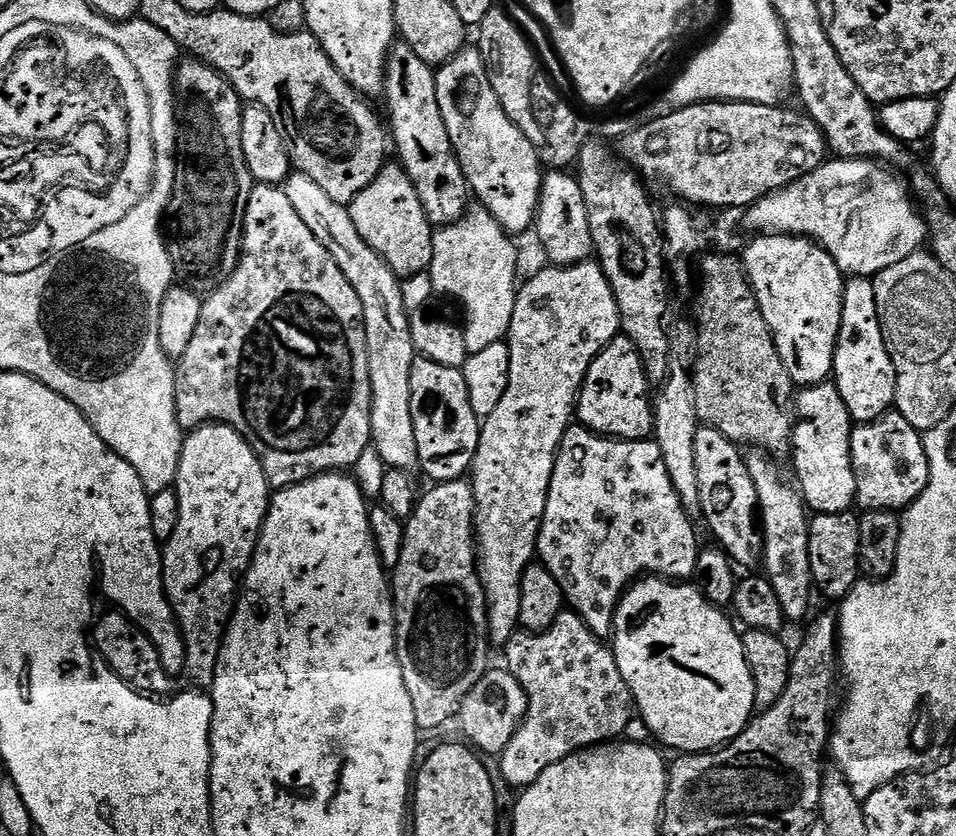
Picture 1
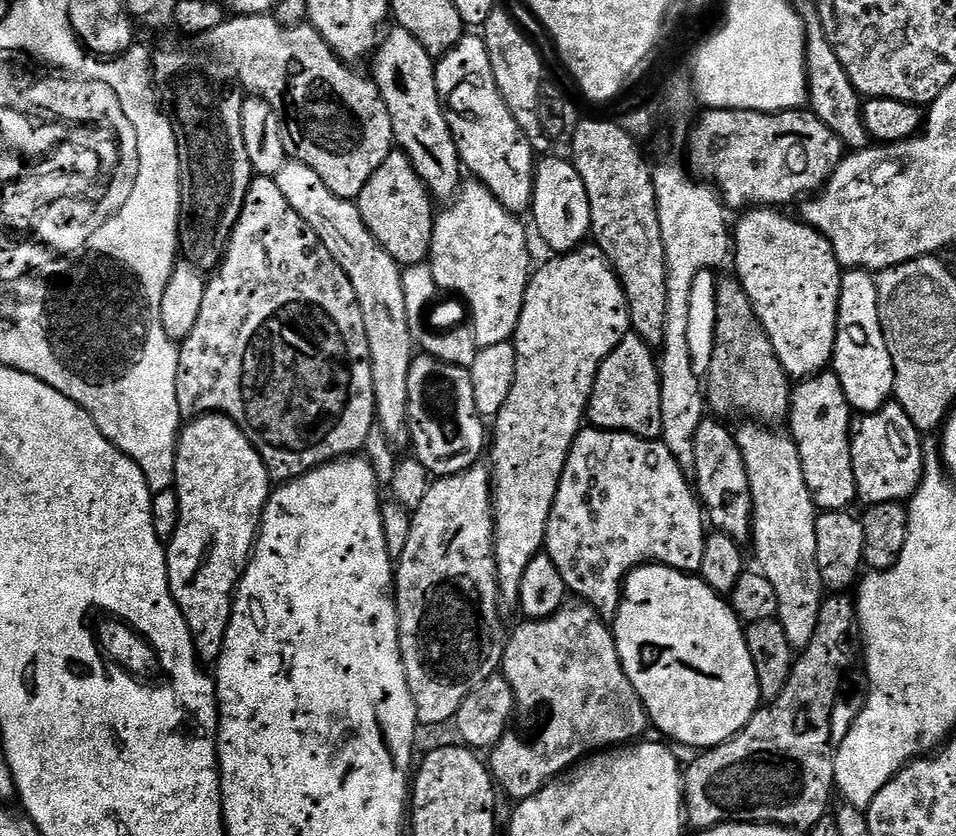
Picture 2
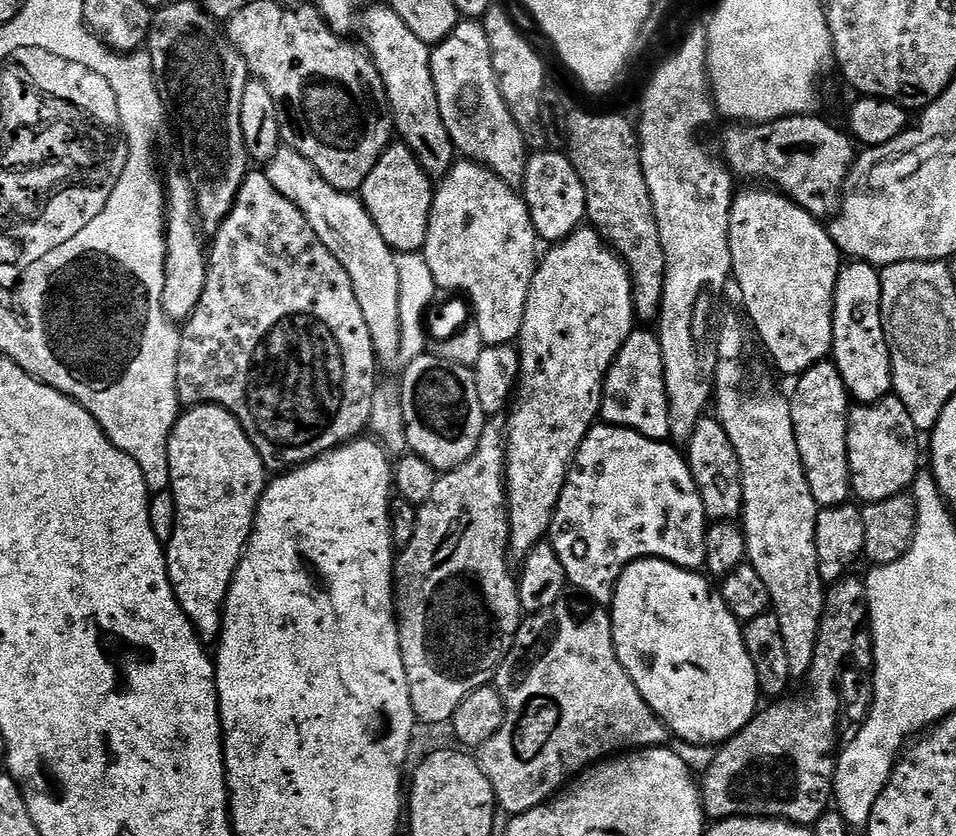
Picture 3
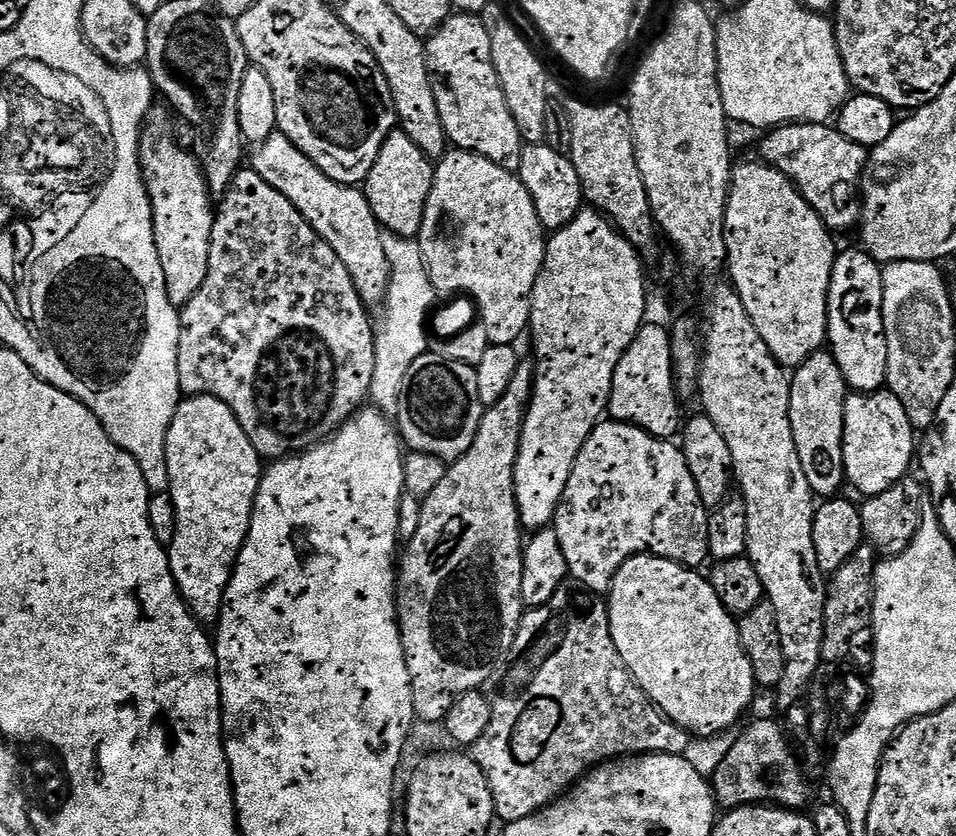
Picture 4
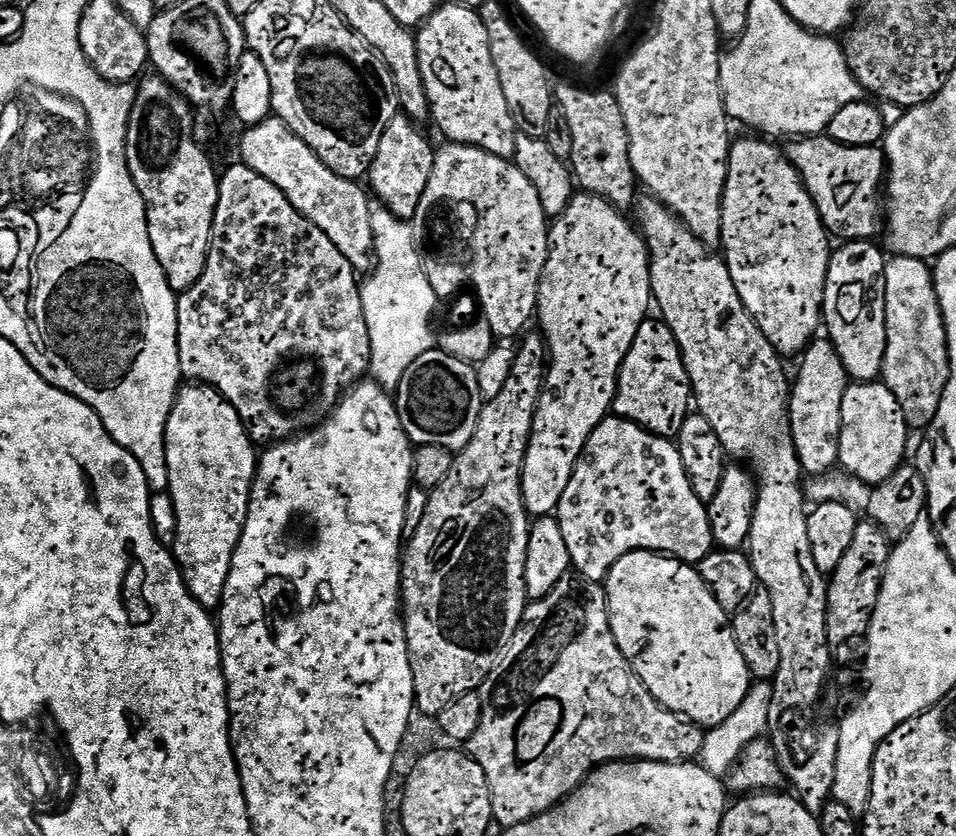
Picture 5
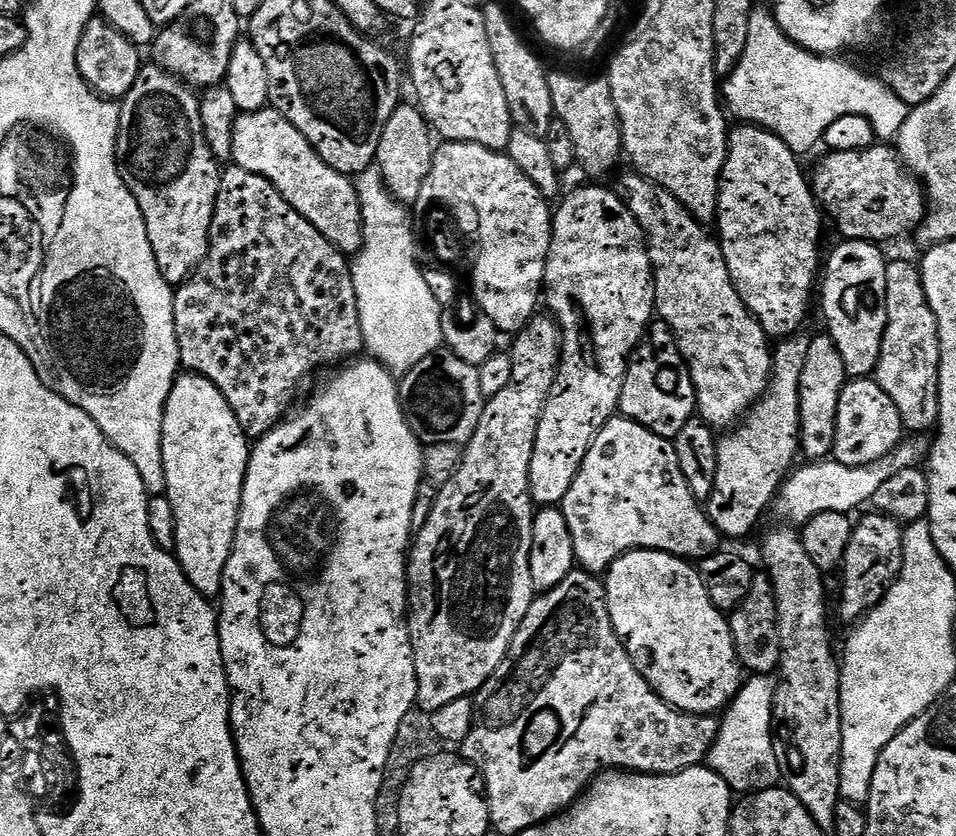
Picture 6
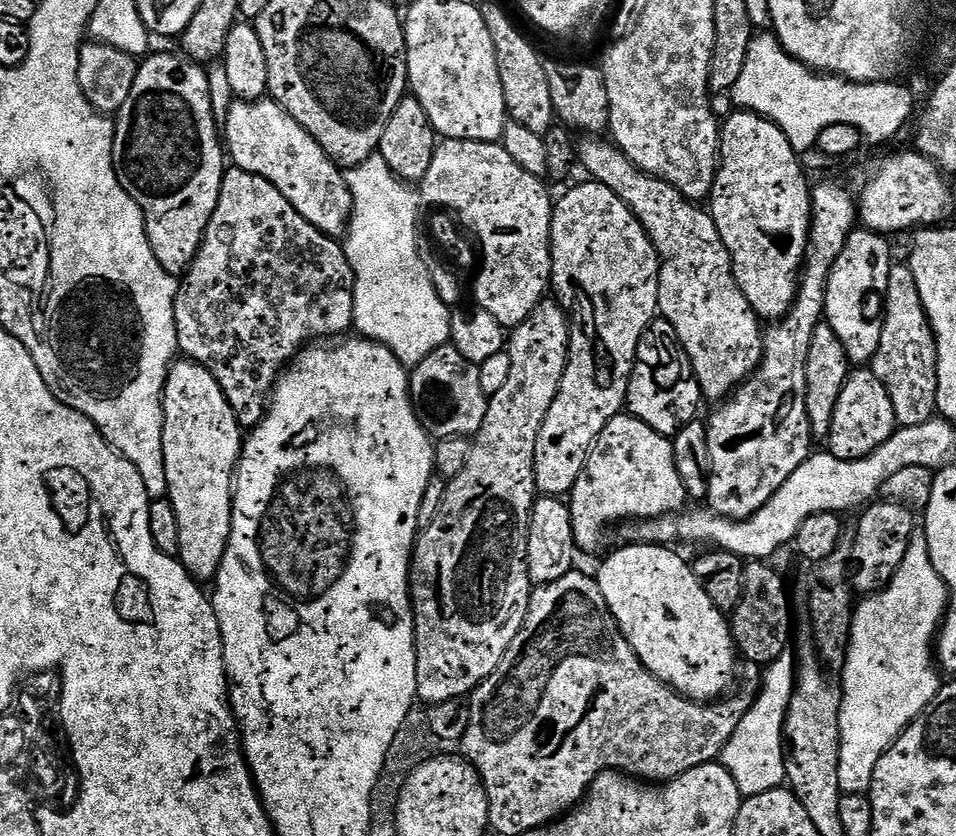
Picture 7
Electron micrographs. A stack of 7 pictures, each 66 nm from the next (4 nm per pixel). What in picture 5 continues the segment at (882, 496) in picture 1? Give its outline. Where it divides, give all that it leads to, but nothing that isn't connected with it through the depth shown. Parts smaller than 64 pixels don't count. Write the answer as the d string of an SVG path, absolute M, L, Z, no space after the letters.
M852 382L842 398L842 430L838 442L839 467L867 486L886 482L905 463L910 429L898 398L882 382Z

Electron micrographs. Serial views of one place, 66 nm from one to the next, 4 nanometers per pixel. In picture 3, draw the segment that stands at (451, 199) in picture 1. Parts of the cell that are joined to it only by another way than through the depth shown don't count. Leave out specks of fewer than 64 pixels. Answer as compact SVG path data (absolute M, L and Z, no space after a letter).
M387 2L369 3L368 7L358 17L358 33L364 41L363 47L372 57L374 66L386 86L386 98L392 111L392 123L397 137L418 158L422 170L433 178L443 178L448 175L452 165L458 159L458 153L452 144L450 134L446 130L446 122L442 122L442 114L438 110L438 94L434 90L434 78L432 77L432 48L422 38L416 35L394 14L394 10Z

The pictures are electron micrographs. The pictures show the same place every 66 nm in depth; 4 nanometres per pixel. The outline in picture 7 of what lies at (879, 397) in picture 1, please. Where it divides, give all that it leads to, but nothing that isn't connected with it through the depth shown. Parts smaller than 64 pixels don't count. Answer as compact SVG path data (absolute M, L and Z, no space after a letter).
M854 230L834 262L834 270L828 275L826 322L838 334L838 342L848 355L852 366L868 366L878 354L878 342L882 342L884 325L884 295L890 282L890 270L894 263L892 248L878 232Z

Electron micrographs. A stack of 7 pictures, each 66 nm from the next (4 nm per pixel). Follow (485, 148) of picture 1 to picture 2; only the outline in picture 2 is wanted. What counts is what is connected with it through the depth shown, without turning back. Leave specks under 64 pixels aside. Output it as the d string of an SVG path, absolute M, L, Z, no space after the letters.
M466 34L445 56L439 57L436 65L436 85L442 110L446 114L446 122L450 126L450 134L458 146L461 165L467 171L469 168L472 171L469 173L487 186L490 194L494 194L494 198L502 202L507 212L527 213L532 207L532 181L537 157L526 134L518 130L518 122L514 122L514 114L510 114L506 102L502 102L502 94L498 94L498 86L494 82L494 70L490 70L490 54L486 54L483 35Z

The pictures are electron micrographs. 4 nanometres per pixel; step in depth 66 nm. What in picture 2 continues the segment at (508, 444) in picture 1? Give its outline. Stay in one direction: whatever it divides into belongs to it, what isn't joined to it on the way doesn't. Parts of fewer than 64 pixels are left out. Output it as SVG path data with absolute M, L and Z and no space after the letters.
M588 247L548 258L552 260L546 261L537 272L535 269L529 275L522 314L518 318L514 337L514 386L510 386L510 398L506 398L506 406L502 406L502 410L494 417L496 429L490 432L492 519L496 521L496 577L500 587L500 603L505 609L515 609L519 605L522 574L526 574L526 566L530 566L532 559L541 555L546 522L554 506L554 494L558 494L558 482L562 478L570 446L585 423L588 395L592 392L594 378L610 350L614 350L614 346L618 346L618 342L622 342L630 330L626 294L616 271L600 255L599 248Z

